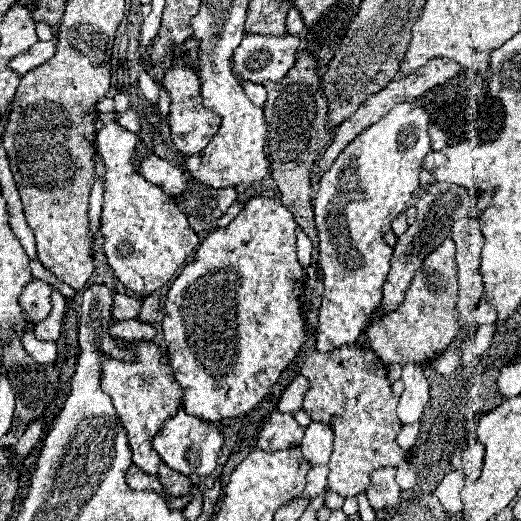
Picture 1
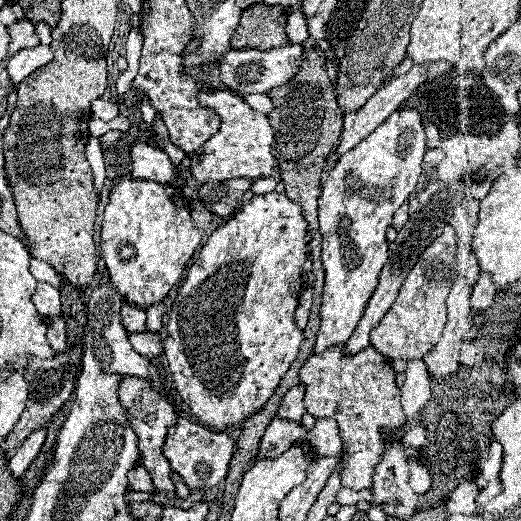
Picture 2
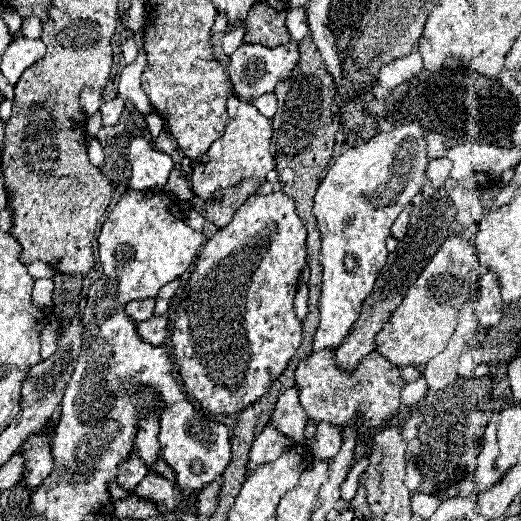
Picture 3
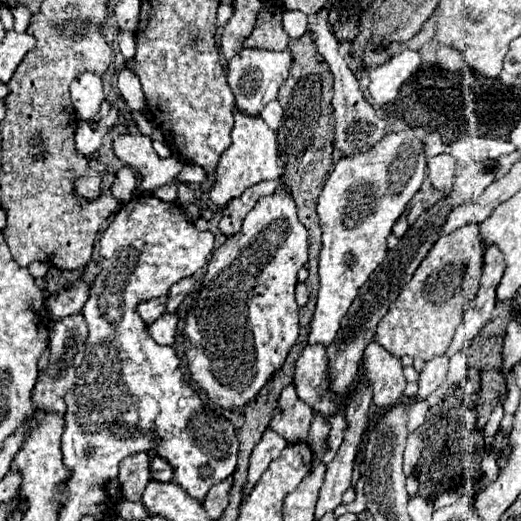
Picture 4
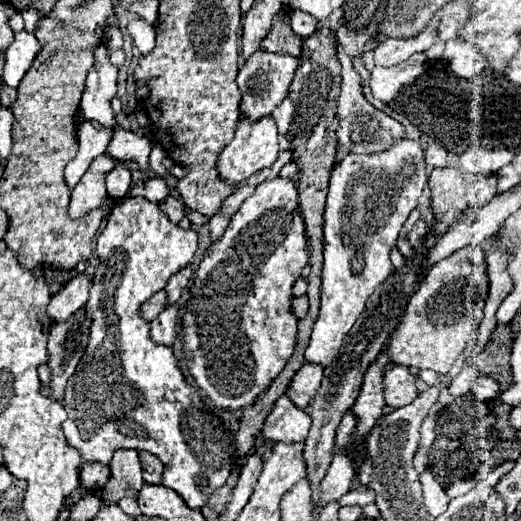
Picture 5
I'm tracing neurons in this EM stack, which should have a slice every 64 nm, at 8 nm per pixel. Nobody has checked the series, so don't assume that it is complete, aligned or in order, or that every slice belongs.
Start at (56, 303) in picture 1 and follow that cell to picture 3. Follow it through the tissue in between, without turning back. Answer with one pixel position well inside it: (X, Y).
(49, 337)

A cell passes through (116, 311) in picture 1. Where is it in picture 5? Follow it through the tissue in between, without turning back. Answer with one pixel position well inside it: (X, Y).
(158, 303)

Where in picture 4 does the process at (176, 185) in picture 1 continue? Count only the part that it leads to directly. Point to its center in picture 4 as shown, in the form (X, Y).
(136, 151)

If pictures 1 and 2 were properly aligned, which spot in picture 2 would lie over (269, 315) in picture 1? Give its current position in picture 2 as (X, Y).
(267, 326)

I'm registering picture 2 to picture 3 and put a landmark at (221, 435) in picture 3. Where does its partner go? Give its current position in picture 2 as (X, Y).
(226, 442)

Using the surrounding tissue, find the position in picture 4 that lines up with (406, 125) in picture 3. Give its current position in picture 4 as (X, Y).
(404, 124)

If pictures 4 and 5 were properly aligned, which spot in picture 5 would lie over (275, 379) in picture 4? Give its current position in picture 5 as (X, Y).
(271, 387)

